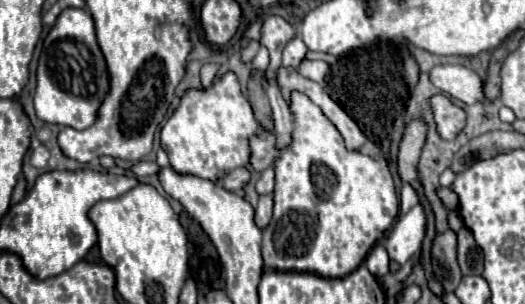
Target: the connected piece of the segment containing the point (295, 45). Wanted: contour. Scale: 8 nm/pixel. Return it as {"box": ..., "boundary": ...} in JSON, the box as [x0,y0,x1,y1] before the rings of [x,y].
{"box":[282,36,308,68],"boundary":[[[300,36],[294,38],[294,40],[290,40],[288,46],[284,48],[284,54],[282,54],[282,66],[284,68],[298,68],[300,62],[302,62],[302,58],[306,56],[306,52],[308,52],[308,48],[302,42]]]}

